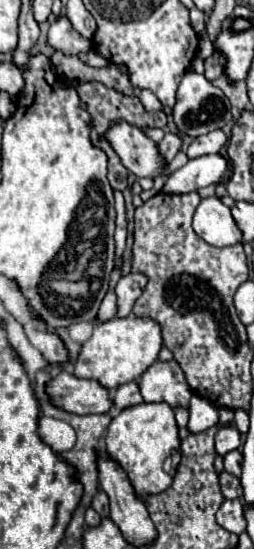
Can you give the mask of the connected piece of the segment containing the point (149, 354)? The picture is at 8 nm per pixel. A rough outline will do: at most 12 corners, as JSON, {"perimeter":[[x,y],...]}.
{"perimeter":[[151,317],[97,323],[75,375],[115,389],[163,347]]}

